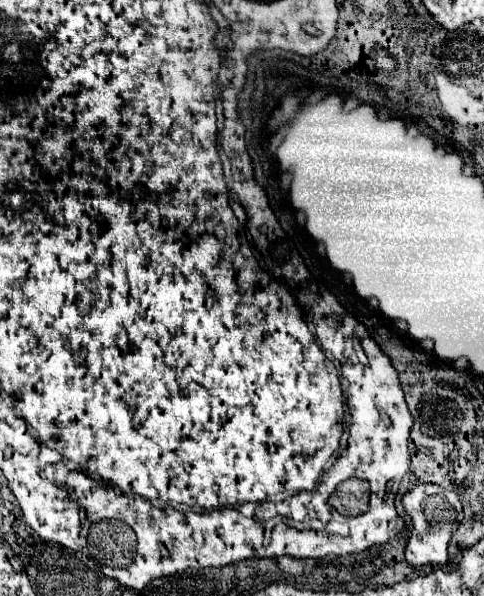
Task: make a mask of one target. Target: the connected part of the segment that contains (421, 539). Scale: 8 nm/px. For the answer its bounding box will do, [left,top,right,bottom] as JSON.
[402,485,462,567]

